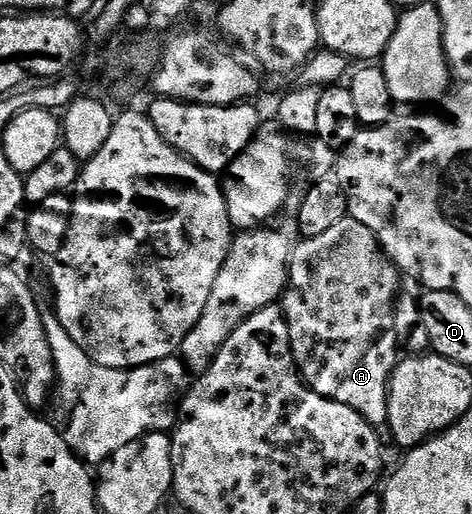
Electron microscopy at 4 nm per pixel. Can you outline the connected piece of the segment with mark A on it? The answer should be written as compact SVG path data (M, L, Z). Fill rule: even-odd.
M347 216L323 235L298 240L289 260L289 284L283 294L293 361L301 380L320 397L351 407L368 425L389 424L389 380L399 360L393 311L397 307L399 270L363 223Z

